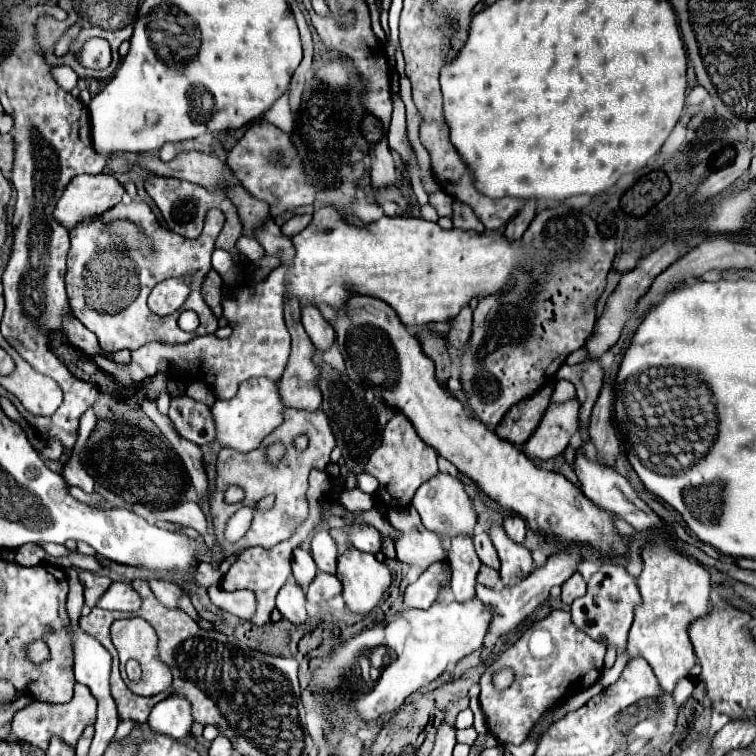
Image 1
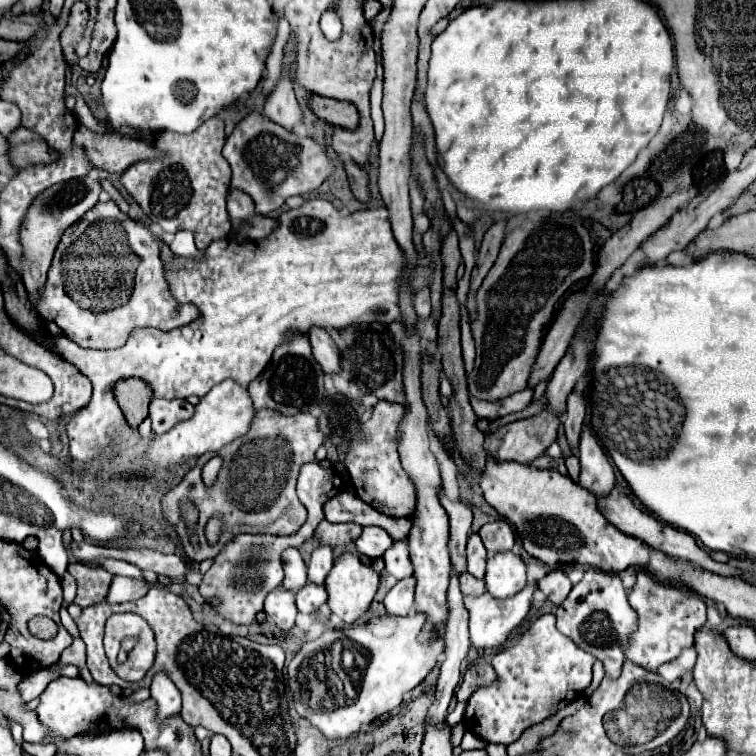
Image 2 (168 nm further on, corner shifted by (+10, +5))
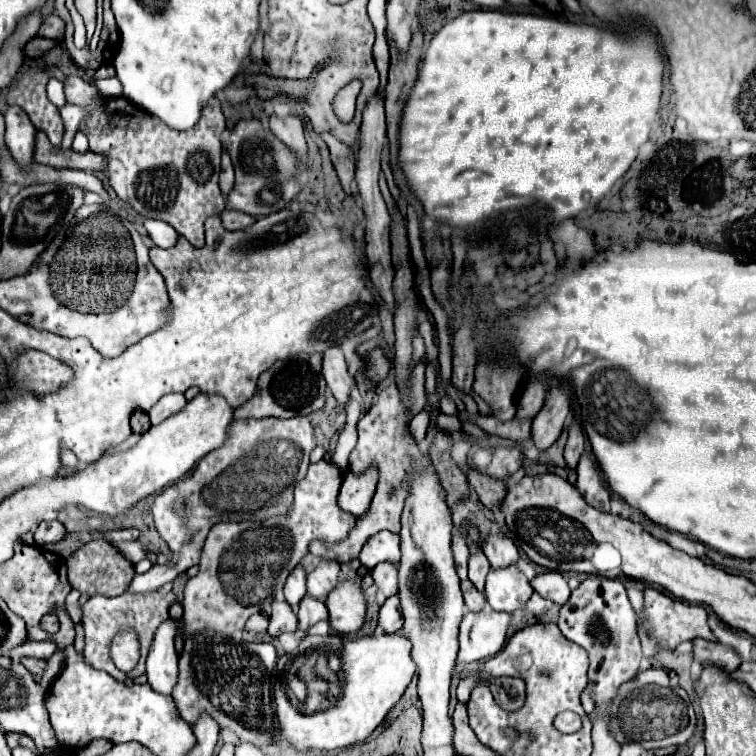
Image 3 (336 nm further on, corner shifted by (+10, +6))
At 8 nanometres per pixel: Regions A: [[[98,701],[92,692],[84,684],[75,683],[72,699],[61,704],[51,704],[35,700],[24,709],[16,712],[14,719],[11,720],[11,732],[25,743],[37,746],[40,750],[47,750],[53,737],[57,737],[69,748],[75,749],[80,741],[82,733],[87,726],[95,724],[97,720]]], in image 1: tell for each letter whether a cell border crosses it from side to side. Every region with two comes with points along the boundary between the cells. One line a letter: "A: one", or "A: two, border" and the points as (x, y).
A: one

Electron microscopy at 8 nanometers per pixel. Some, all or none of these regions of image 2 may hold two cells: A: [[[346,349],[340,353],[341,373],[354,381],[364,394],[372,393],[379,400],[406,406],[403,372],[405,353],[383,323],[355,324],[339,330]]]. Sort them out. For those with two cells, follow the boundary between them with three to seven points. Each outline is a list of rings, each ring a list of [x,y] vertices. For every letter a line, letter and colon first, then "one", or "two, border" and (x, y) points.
A: one

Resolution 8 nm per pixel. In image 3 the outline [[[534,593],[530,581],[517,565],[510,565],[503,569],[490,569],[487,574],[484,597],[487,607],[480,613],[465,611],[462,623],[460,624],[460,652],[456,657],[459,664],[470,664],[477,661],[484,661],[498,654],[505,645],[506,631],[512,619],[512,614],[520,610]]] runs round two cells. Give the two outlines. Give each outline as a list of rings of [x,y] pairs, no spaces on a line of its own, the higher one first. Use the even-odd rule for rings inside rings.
[[[517,565],[503,569],[490,569],[487,574],[484,597],[495,612],[514,614],[534,593],[530,581]]]
[[[488,606],[480,613],[466,610],[460,624],[460,652],[458,652],[456,662],[467,665],[477,661],[482,662],[498,654],[507,641],[506,631],[511,624],[511,619],[510,614],[495,612]]]

